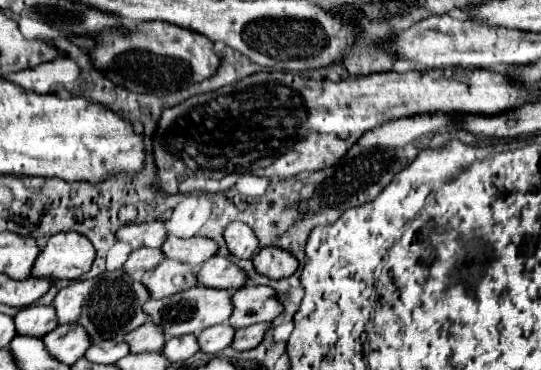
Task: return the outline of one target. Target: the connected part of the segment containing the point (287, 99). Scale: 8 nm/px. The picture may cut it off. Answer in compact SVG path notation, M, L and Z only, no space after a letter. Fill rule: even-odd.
M460 66L450 68L426 68L398 74L393 70L376 72L332 82L302 78L296 72L258 72L236 84L190 96L188 100L164 110L158 118L156 132L152 136L152 154L156 164L154 184L166 194L192 194L192 192L222 192L234 186L242 174L256 174L266 178L292 178L306 170L316 172L336 164L348 148L368 130L388 124L398 118L410 118L434 112L466 112L466 114L500 114L522 106L524 94L518 94L516 86L508 90L504 72L490 70L464 70Z

